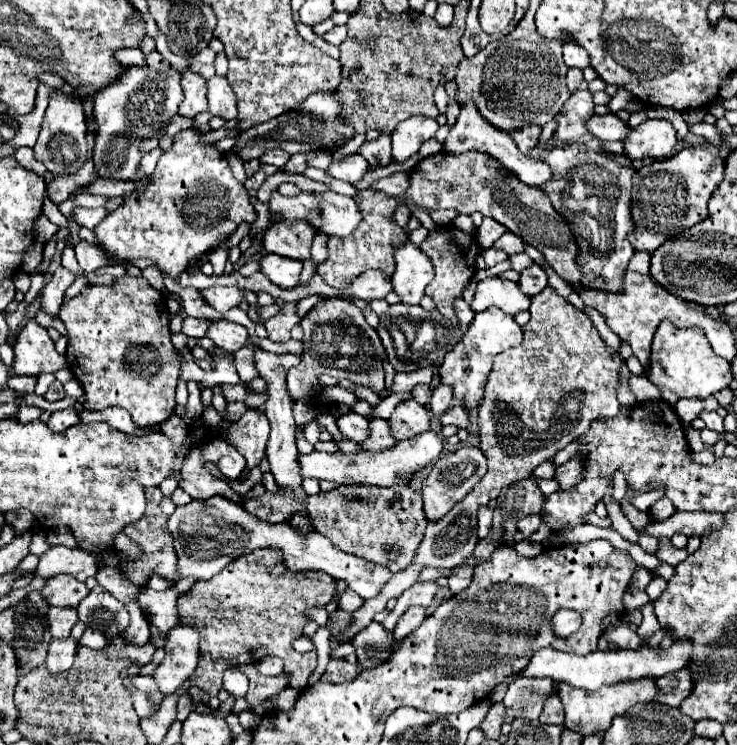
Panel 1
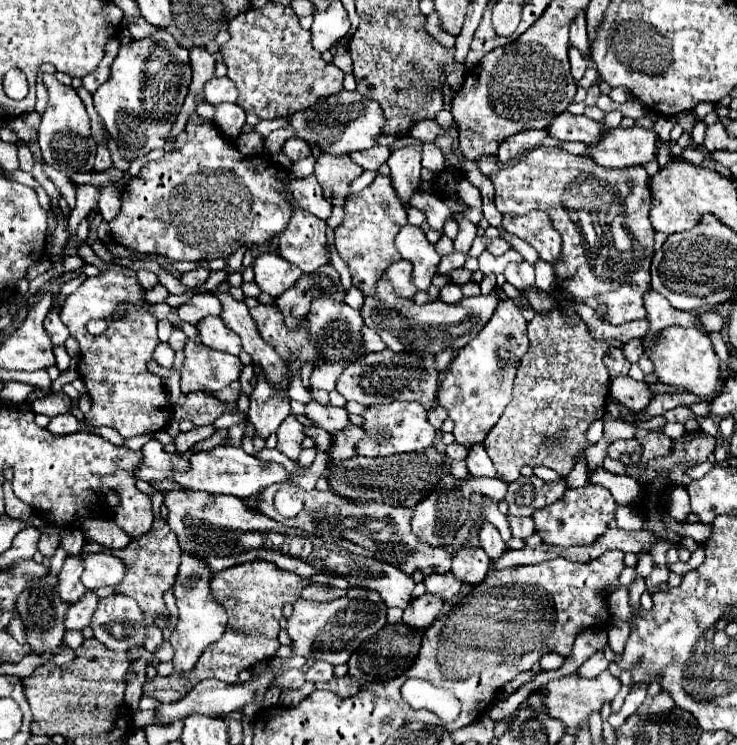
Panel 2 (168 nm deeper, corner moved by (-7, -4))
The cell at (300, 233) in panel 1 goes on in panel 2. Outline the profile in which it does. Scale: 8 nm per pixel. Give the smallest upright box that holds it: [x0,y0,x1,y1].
[279,211,327,273]

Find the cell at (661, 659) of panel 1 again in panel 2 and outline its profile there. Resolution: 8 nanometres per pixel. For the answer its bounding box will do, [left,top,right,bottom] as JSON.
[541,653,565,671]

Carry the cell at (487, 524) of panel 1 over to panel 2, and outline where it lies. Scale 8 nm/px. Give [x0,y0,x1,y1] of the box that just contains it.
[479,523,505,559]

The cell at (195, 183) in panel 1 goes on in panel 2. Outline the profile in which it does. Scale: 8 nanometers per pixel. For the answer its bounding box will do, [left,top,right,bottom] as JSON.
[109,115,331,261]

